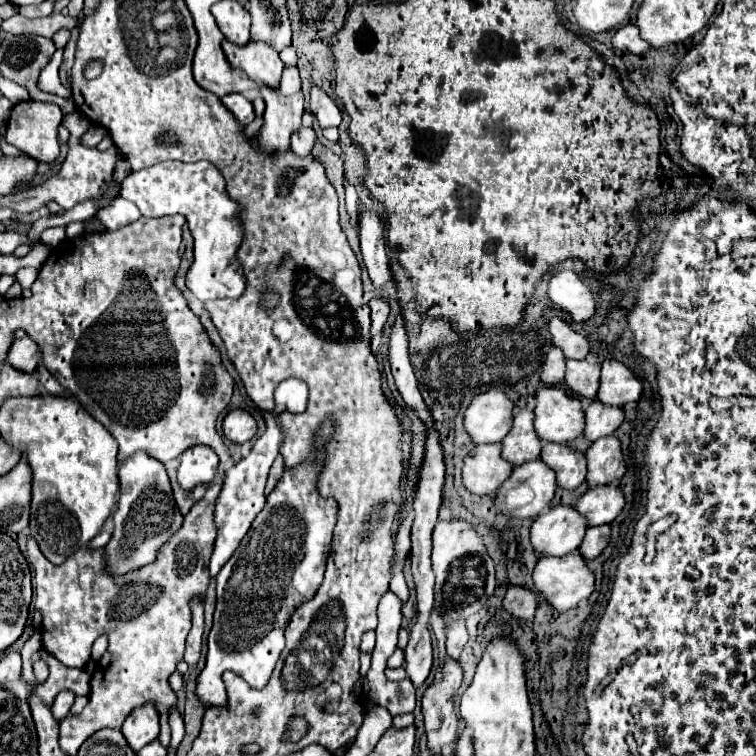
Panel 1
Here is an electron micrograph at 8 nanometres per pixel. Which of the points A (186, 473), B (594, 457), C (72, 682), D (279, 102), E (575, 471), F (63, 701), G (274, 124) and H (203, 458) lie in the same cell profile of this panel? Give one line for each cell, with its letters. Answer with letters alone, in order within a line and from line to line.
A H
B
C
D G
E
F

